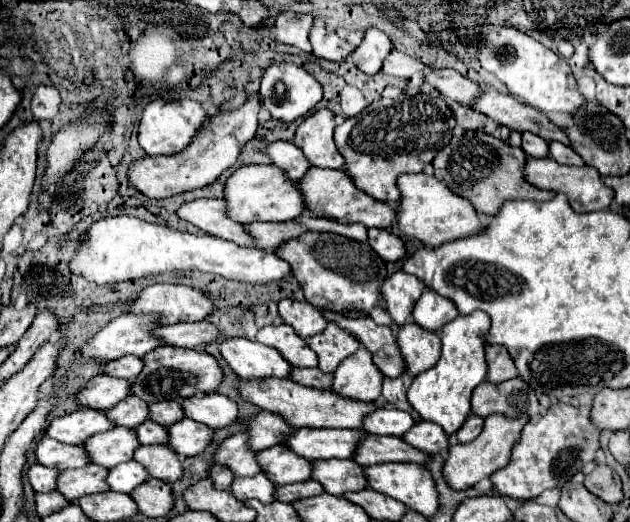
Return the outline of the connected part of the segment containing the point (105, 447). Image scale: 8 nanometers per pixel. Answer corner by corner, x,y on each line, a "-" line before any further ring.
117,426
109,432
93,436
93,440
87,440
83,446
93,464
97,462
105,468
113,468
121,462
133,460
133,454
141,446
141,442
137,440
137,432
133,428

